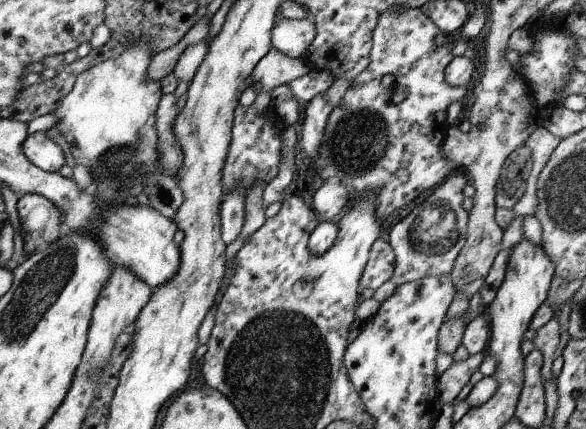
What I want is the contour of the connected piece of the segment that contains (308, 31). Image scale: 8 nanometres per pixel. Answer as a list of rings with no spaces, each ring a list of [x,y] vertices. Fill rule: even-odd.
[[[310,16],[301,20],[279,18],[271,33],[272,46],[289,58],[303,58],[315,40],[316,28]]]

